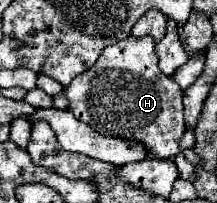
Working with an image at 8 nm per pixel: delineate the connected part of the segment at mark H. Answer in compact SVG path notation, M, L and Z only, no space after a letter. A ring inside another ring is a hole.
M128 36L104 48L96 64L78 74L72 84L64 88L68 110L78 120L90 124L96 132L104 136L142 142L148 154L162 160L170 160L182 152L190 163L198 165L200 158L193 150L180 148L180 140L186 132L182 118L184 94L170 76L160 72L154 44L156 42L148 36Z

